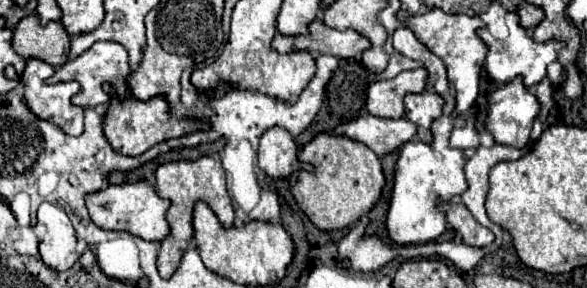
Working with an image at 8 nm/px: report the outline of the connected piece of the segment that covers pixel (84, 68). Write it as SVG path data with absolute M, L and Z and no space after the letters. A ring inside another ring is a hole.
M99 41L95 43L91 49L87 49L85 53L81 53L77 59L67 61L65 65L61 65L53 77L49 77L49 83L59 83L59 81L77 81L81 85L81 93L73 95L71 103L77 107L95 107L95 105L103 105L109 101L109 95L103 93L101 85L109 83L119 99L127 99L129 97L129 87L127 87L127 77L129 77L131 69L127 63L127 51L123 45L113 43L113 41Z

